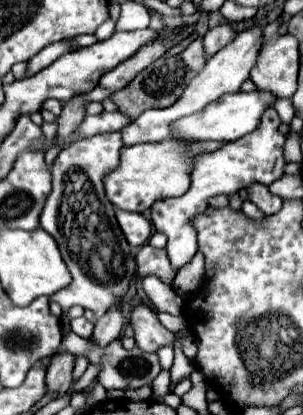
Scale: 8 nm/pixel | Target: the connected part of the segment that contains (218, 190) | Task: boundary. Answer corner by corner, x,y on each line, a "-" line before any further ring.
267,108
255,132
249,132
247,136
235,142
229,142
215,152
205,152
193,158
191,186
183,196
165,198
163,202
155,202
151,206
151,224
155,226
157,232
163,232
167,236
167,254
175,270
181,270
185,264
189,264
197,252
197,232
191,220
207,210
209,198
219,196
219,194
235,194
253,182
261,182
269,186
271,182
283,176
285,136
277,132
279,124
281,120
277,112
273,108

